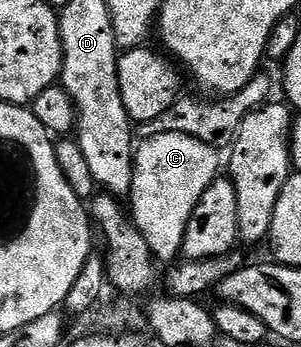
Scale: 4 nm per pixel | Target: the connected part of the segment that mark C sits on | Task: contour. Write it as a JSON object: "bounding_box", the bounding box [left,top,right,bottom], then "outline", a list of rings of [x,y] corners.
{"bounding_box":[128,134,219,262],"outline":[[[188,134],[152,135],[137,142],[128,216],[159,262],[173,262],[179,254],[183,232],[200,195],[219,176],[217,155],[214,147]]]}

